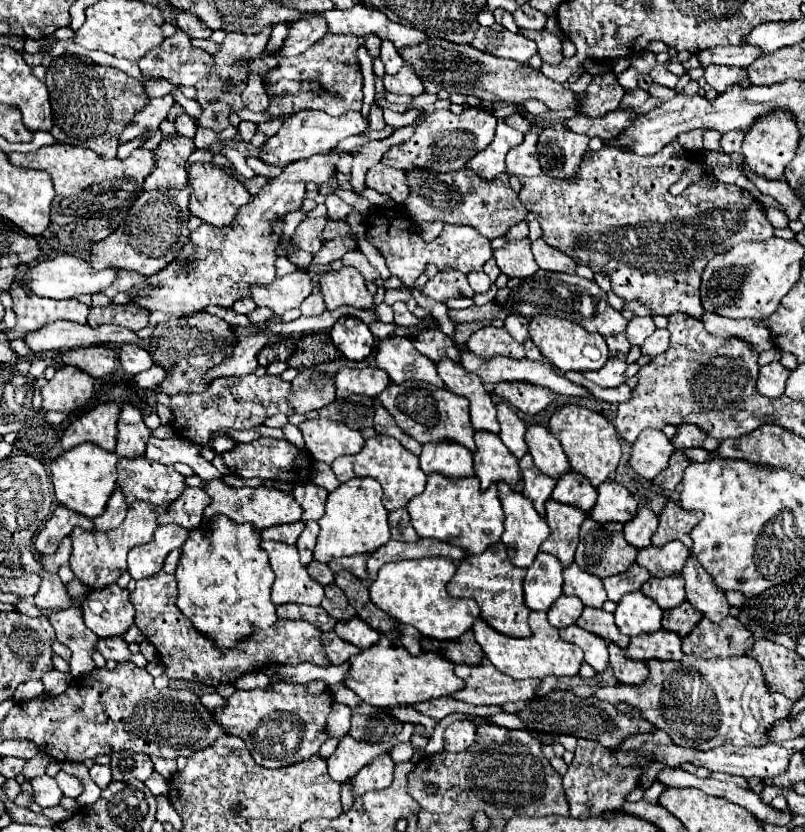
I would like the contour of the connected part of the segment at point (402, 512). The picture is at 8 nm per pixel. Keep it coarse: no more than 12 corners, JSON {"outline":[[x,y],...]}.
{"outline":[[406,508],[390,512],[392,540],[416,542]]}

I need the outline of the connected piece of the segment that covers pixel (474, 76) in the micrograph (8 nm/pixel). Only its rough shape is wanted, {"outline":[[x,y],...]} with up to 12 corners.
{"outline":[[428,38],[398,48],[428,94],[540,100],[576,110],[582,96],[524,64]]}

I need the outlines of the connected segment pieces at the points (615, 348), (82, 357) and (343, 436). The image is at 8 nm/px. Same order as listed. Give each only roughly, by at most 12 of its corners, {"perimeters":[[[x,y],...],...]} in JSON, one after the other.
{"perimeters":[[[624,334],[608,336],[612,352],[628,354],[630,344]],[[108,346],[68,350],[58,364],[92,378],[112,372],[116,354]],[[328,418],[304,420],[306,450],[316,462],[358,454],[360,432]]]}

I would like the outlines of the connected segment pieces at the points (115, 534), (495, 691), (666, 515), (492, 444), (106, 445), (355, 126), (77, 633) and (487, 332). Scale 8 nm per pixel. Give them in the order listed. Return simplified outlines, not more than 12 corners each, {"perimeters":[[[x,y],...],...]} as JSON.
{"perimeters":[[[134,502],[110,532],[72,530],[70,568],[90,590],[114,584],[152,542],[156,506]],[[486,658],[456,666],[466,704],[504,704],[534,696],[538,680],[504,676]],[[670,500],[652,538],[656,548],[672,540],[692,546],[690,532],[702,518]],[[476,432],[482,490],[506,482],[522,492],[518,458],[496,434]],[[100,404],[64,430],[62,448],[114,452],[120,406]],[[300,110],[258,152],[284,168],[362,134],[360,112]],[[80,608],[50,612],[58,640],[72,650],[70,674],[94,668],[98,642]],[[486,326],[466,342],[484,360],[524,358],[524,346],[504,328]]]}

